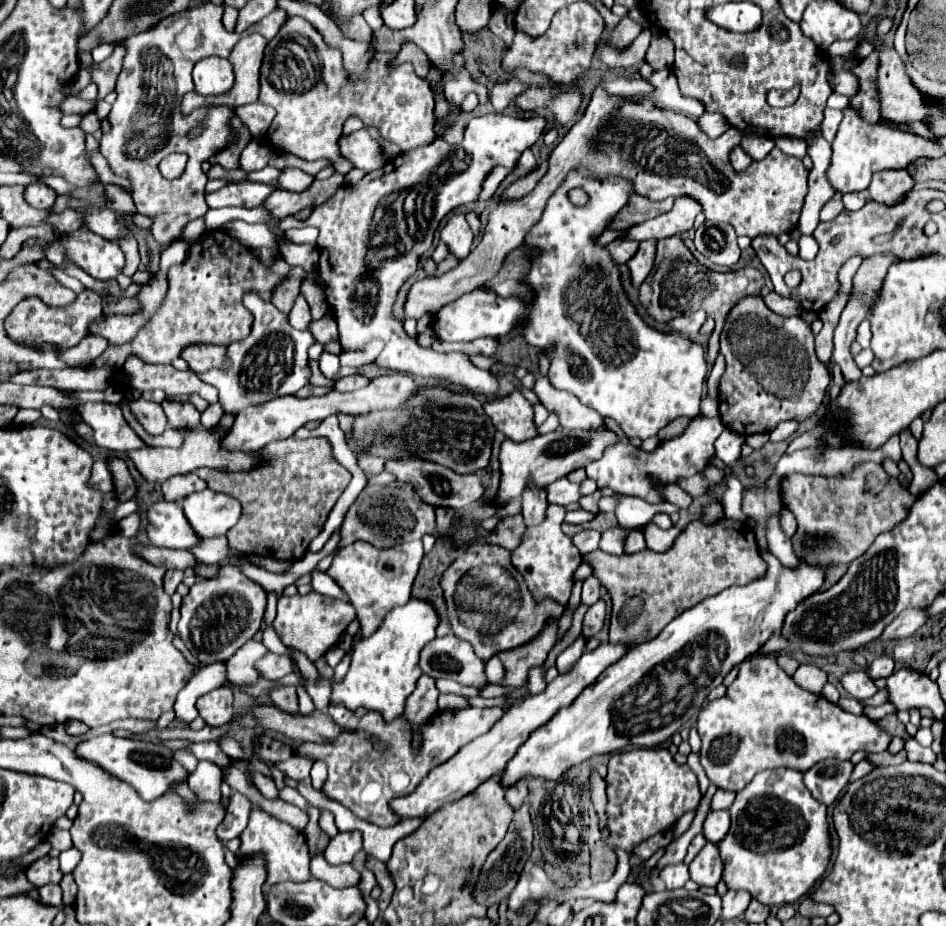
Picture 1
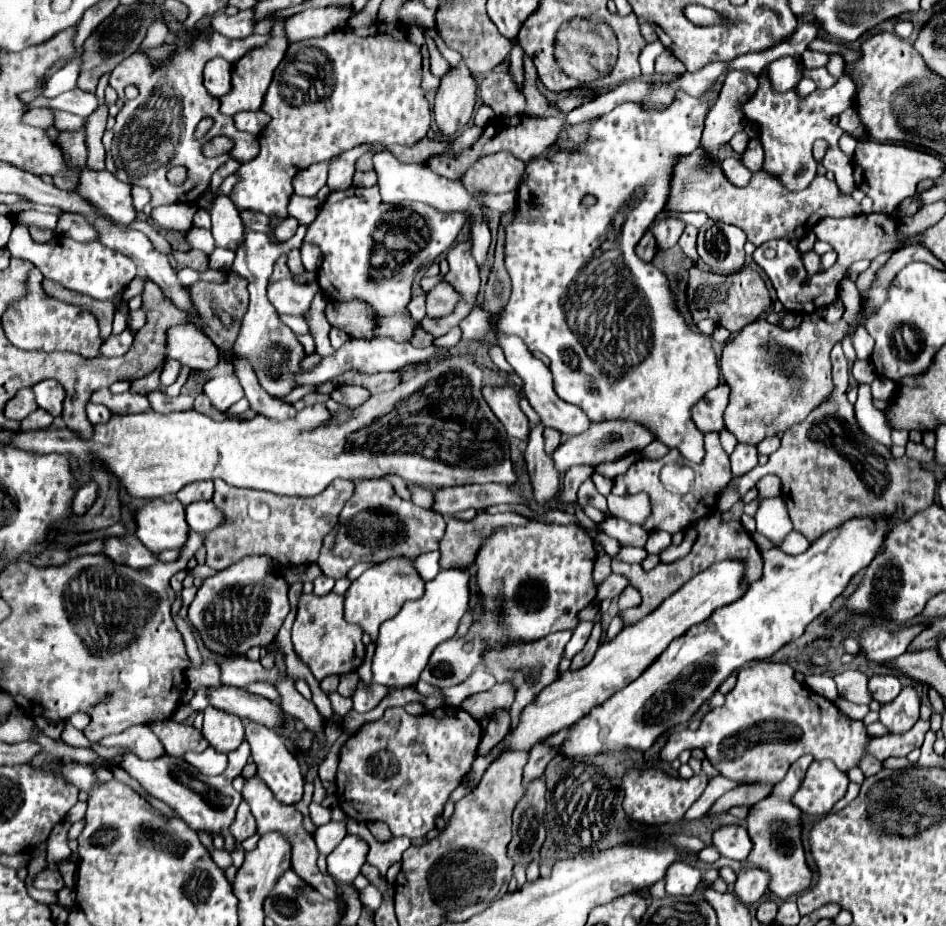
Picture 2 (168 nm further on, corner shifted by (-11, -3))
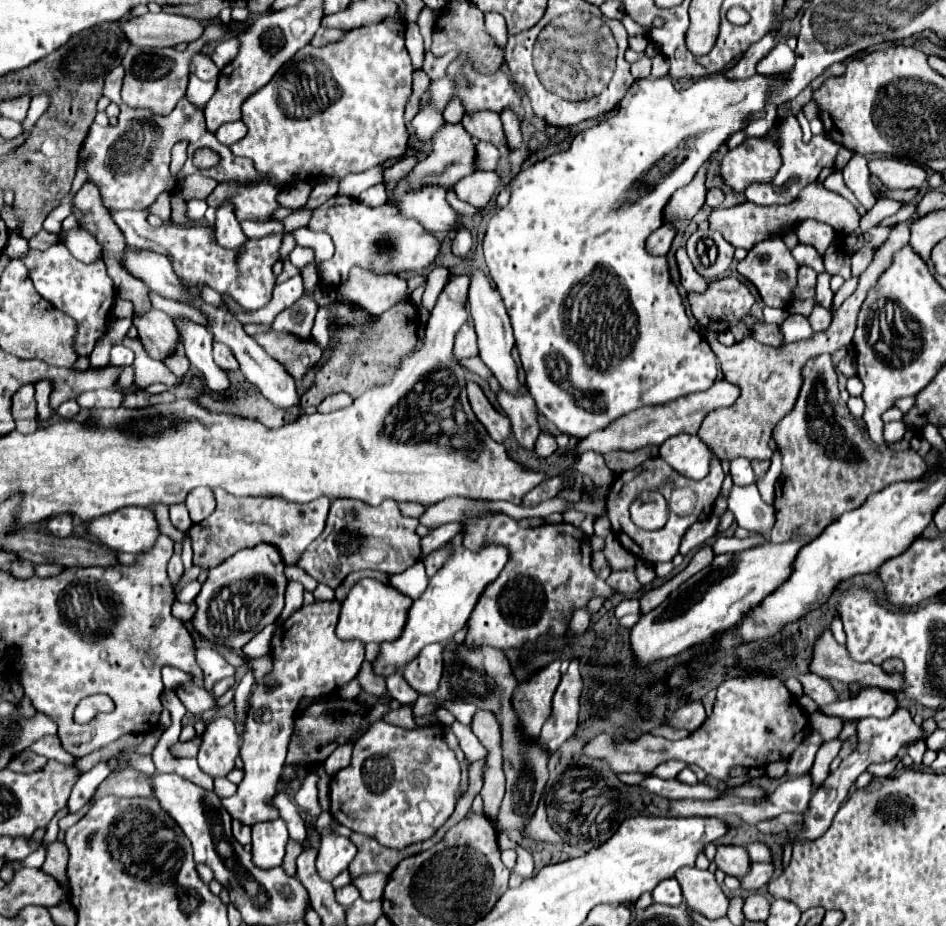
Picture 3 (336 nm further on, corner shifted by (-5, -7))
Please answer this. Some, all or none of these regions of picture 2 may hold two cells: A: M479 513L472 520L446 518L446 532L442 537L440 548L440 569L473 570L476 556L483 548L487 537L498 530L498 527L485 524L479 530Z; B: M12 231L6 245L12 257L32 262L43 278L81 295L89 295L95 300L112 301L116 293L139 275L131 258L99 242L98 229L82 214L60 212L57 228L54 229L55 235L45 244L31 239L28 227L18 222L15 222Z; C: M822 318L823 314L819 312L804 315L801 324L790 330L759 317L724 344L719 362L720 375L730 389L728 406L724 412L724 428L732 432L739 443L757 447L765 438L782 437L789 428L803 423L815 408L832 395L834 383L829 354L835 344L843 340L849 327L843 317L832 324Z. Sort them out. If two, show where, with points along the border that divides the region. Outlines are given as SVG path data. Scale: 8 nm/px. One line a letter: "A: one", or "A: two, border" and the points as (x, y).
A: one
B: two, border (55, 234), (68, 235), (79, 242), (97, 239)
C: one

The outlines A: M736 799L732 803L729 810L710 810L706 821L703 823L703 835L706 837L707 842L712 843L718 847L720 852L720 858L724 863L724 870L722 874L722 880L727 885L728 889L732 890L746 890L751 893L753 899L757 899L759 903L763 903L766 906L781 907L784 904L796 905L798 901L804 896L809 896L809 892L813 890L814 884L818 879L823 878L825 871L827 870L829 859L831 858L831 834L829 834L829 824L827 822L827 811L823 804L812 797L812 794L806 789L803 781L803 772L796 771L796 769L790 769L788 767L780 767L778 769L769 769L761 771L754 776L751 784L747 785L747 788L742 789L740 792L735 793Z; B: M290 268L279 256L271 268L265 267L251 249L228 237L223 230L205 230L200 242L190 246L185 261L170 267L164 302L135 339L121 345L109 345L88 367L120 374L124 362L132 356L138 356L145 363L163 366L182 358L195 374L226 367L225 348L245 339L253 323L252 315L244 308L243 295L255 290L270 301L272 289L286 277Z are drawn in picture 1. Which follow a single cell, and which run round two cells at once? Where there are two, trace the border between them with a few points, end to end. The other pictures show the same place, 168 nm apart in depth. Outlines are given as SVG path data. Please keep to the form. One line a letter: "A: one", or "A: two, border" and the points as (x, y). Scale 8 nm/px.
A: two, border (729, 810), (730, 825), (726, 835), (717, 846)
B: two, border (224, 348), (219, 344), (196, 342), (186, 345), (179, 352), (180, 357)

